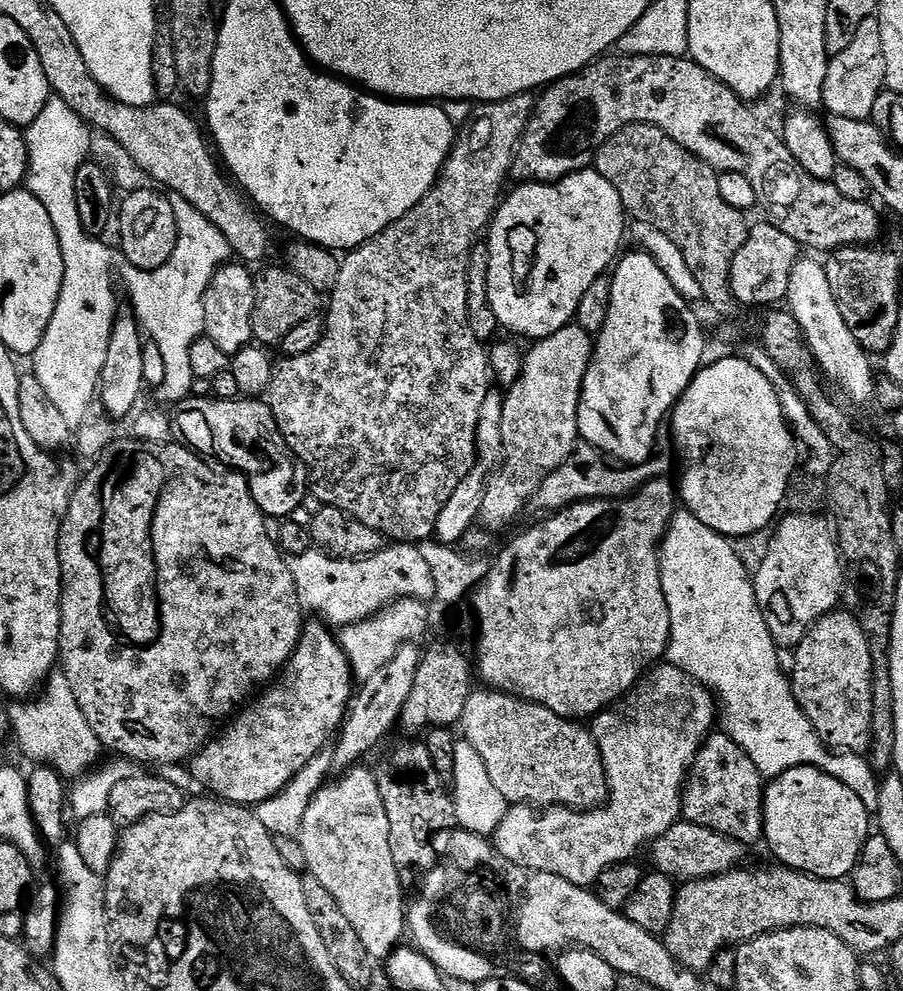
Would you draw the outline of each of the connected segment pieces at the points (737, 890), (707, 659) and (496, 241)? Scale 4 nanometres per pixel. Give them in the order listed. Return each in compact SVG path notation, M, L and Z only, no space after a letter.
M737 866L729 871L718 873L717 876L707 876L704 880L687 881L676 893L676 909L672 915L671 922L668 923L668 931L666 933L666 943L670 951L676 955L676 959L680 963L687 965L694 972L703 973L704 968L708 968L716 960L716 955L723 950L727 944L731 946L739 945L741 942L753 940L755 936L764 936L768 932L779 932L781 928L829 928L831 932L837 932L843 940L854 942L854 926L856 926L856 903L860 901L860 897L856 895L855 888L847 879L827 880L821 876L811 876L808 872L797 872L794 868L785 868L783 866L775 866L776 868L744 868L745 866Z
M677 511L668 523L668 533L660 545L660 573L662 590L670 610L670 638L666 653L667 663L675 664L689 672L700 683L712 689L717 701L722 705L722 716L728 719L726 731L737 740L748 756L758 766L761 776L775 778L786 770L810 764L831 773L862 798L870 810L878 806L881 781L877 769L856 750L833 750L826 746L812 717L794 691L793 681L786 668L780 665L778 645L772 636L769 617L756 597L753 573L748 572L742 557L729 537L716 532L706 522L702 522L693 512Z
M599 170L571 172L568 176L564 176L555 182L524 182L524 185L517 192L512 192L509 196L507 193L506 199L497 207L496 215L490 221L490 227L486 232L487 236L488 304L492 307L492 312L496 315L496 320L502 327L509 328L510 331L517 332L520 336L529 336L529 341L535 342L544 340L547 336L558 334L558 330L562 330L577 319L576 311L579 310L580 303L584 300L584 295L595 286L596 279L604 271L607 273L613 267L614 261L617 259L616 251L619 250L620 243L623 242L624 238L626 239L626 213L618 190Z

